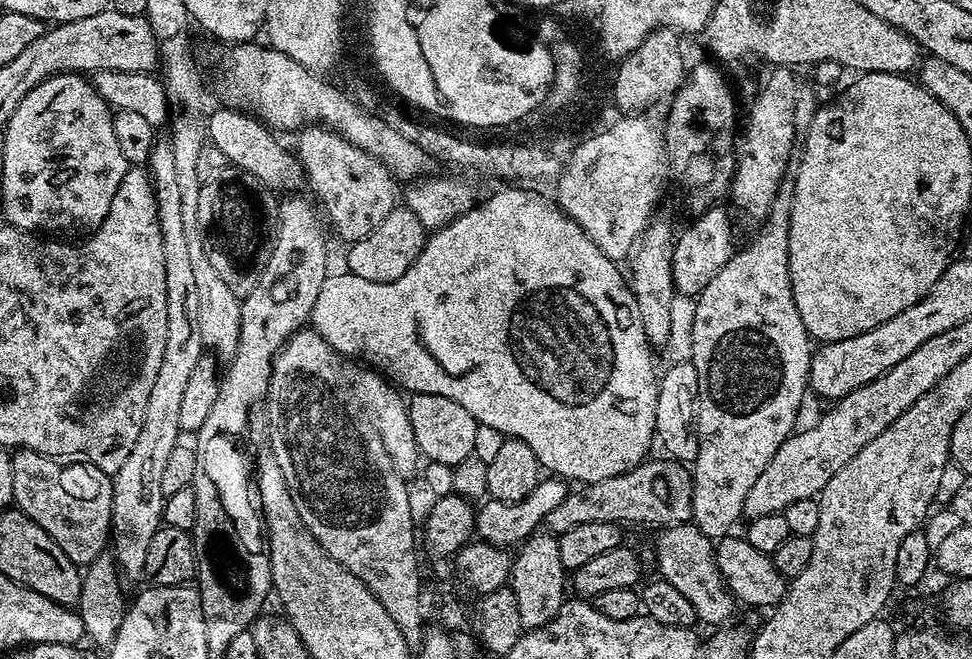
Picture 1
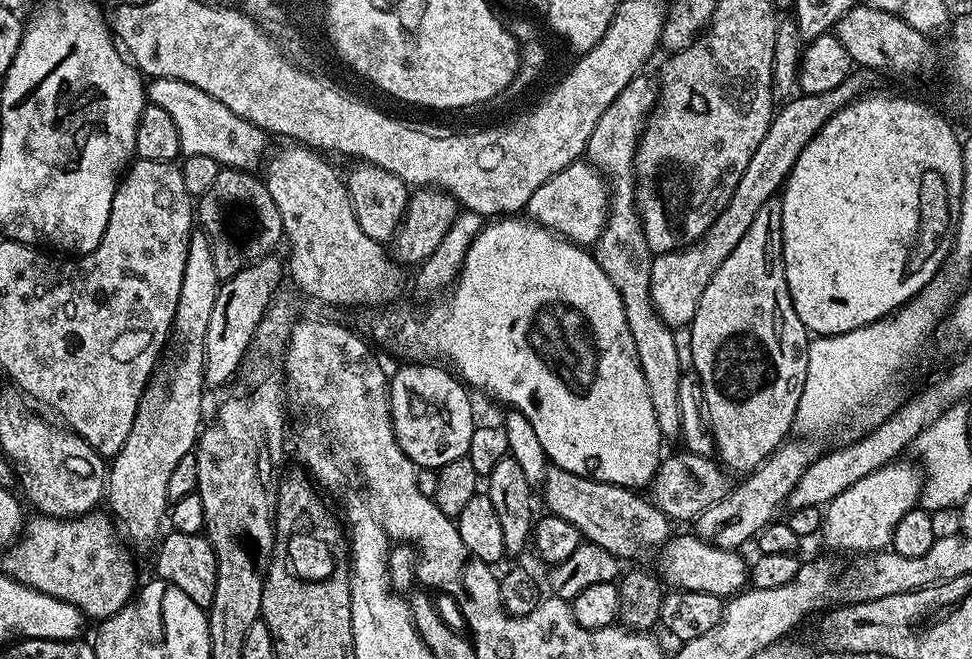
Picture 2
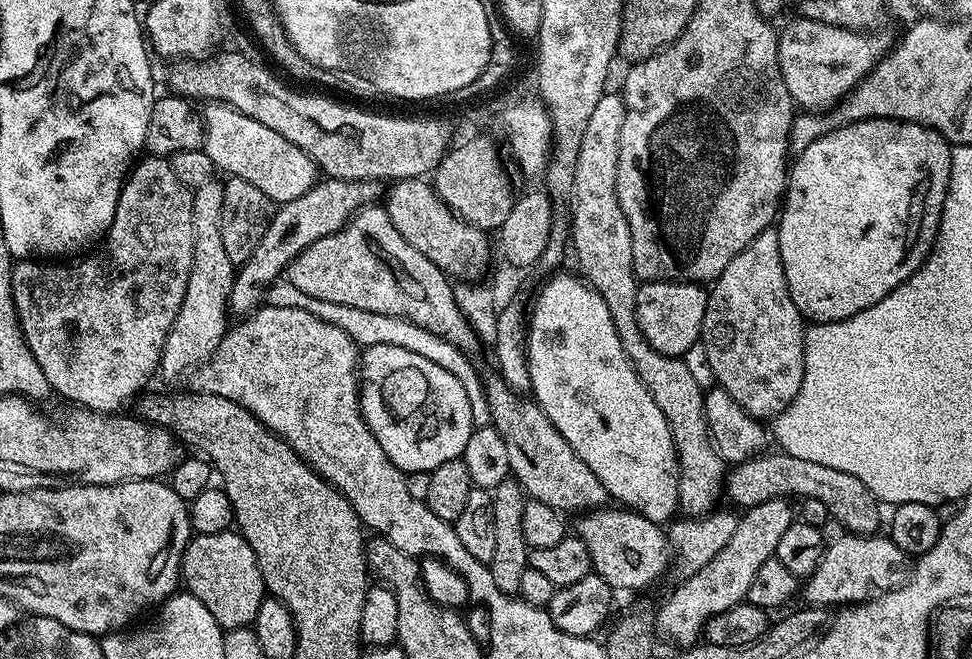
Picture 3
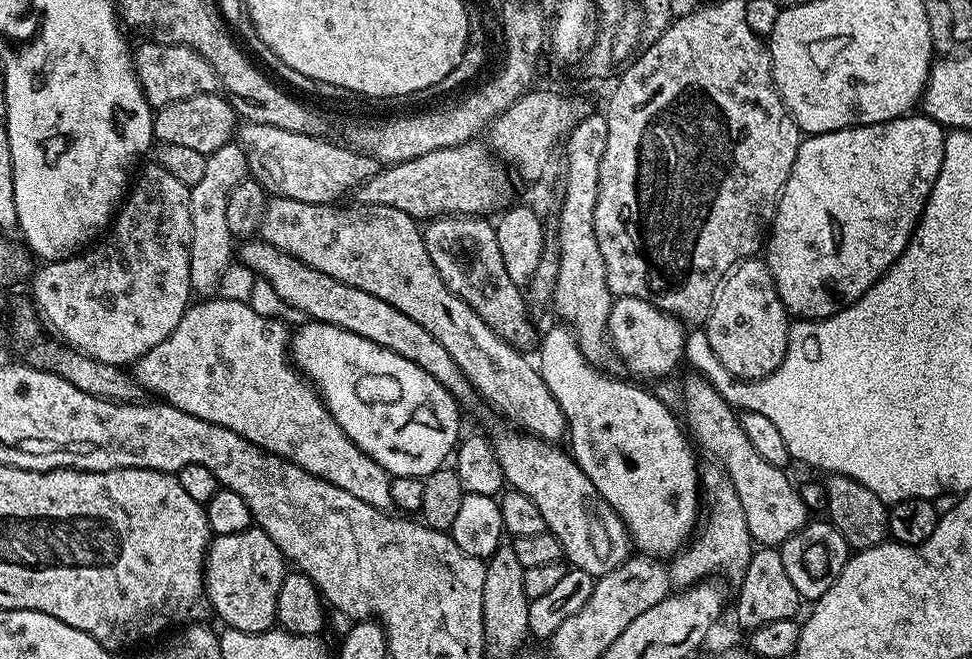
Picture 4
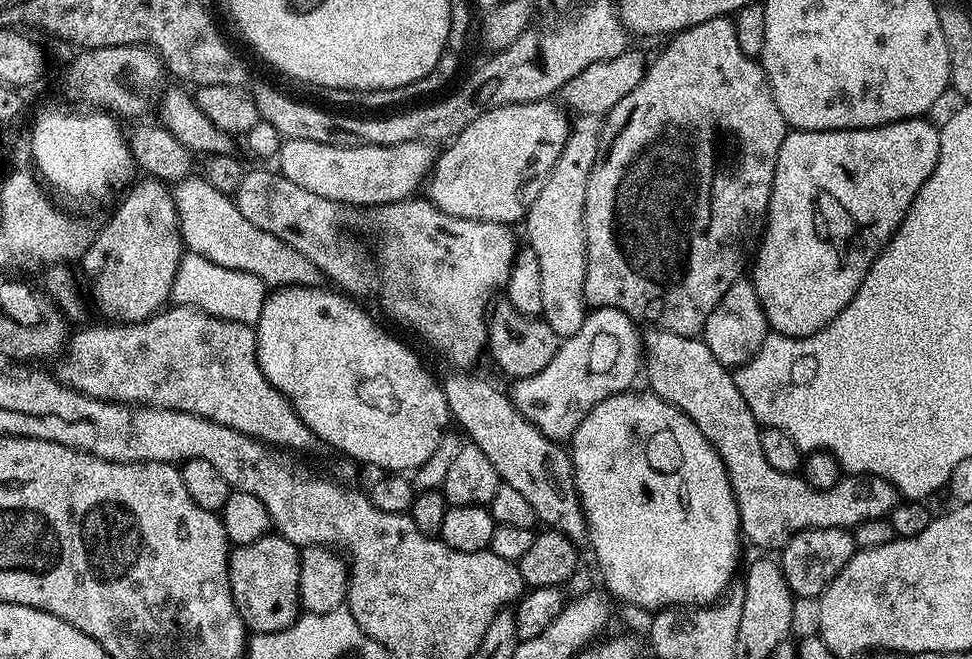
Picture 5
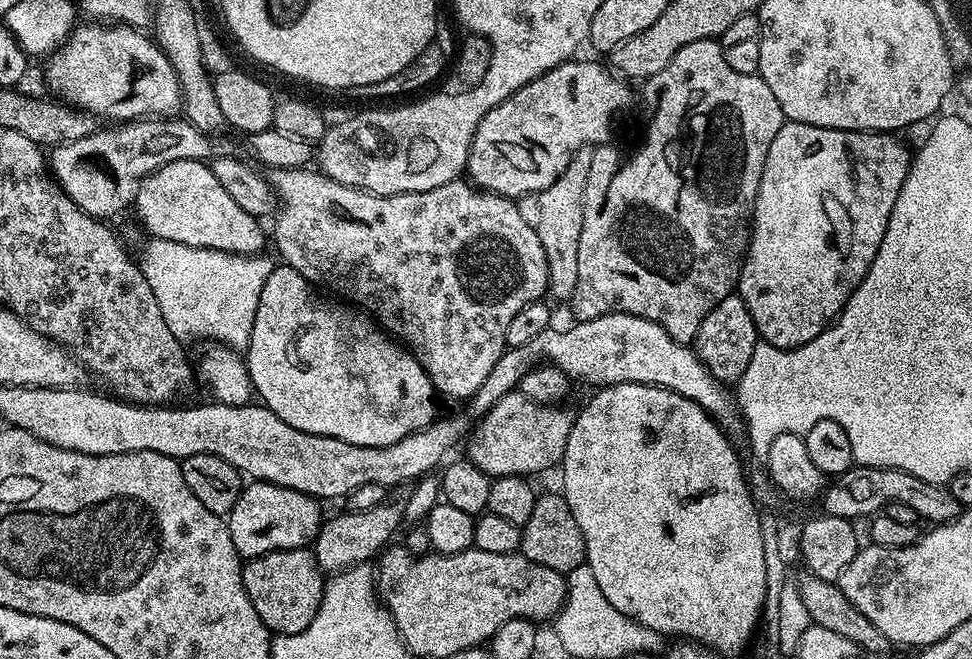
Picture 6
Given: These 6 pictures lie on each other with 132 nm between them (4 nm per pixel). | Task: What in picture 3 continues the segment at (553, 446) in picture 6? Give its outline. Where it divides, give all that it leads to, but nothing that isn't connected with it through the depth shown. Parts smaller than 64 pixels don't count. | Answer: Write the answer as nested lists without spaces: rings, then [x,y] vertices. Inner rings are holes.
[[[649,280],[641,283],[636,290],[638,330],[642,330],[646,342],[650,342],[650,346],[654,346],[658,354],[683,358],[690,350],[690,346],[700,343],[700,331],[706,318],[707,305],[708,292],[704,284],[691,284],[685,280]]]

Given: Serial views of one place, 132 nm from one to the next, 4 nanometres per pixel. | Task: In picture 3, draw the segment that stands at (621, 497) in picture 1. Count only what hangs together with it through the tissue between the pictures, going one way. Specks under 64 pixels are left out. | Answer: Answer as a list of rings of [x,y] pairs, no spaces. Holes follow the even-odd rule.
[[[779,450],[755,456],[735,465],[727,473],[722,485],[726,496],[741,509],[753,508],[767,500],[777,498],[818,498],[826,505],[829,517],[841,524],[845,533],[854,536],[875,536],[881,531],[881,505],[854,474],[846,474],[843,470],[834,470],[834,466],[822,466],[818,462],[806,462],[806,458],[794,458]]]

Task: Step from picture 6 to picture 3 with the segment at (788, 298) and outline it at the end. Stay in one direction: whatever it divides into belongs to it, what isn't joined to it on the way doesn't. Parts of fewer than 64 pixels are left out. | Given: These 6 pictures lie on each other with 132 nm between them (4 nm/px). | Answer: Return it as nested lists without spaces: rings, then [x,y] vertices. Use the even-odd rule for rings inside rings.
[[[863,120],[834,130],[791,161],[778,213],[778,246],[790,298],[805,321],[829,324],[850,318],[886,298],[922,266],[940,229],[952,148],[933,128],[905,120]]]

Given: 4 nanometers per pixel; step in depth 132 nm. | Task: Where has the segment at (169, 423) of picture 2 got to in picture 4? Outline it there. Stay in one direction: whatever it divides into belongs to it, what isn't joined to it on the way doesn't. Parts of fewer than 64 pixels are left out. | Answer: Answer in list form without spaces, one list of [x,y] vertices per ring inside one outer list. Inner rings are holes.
[[[229,142],[208,155],[202,179],[190,187],[190,282],[197,297],[211,297],[219,289],[224,271],[233,263],[234,237],[226,222],[226,202],[230,190],[249,176],[246,154],[239,143]]]

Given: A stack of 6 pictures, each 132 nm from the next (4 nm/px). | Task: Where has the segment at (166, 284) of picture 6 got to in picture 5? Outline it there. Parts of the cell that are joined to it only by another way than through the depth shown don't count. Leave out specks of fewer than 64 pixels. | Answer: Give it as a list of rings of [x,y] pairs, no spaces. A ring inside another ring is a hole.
[[[185,254],[180,257],[170,300],[173,305],[185,304],[211,316],[255,326],[262,314],[265,295],[265,284],[254,274],[230,270],[201,256]]]

